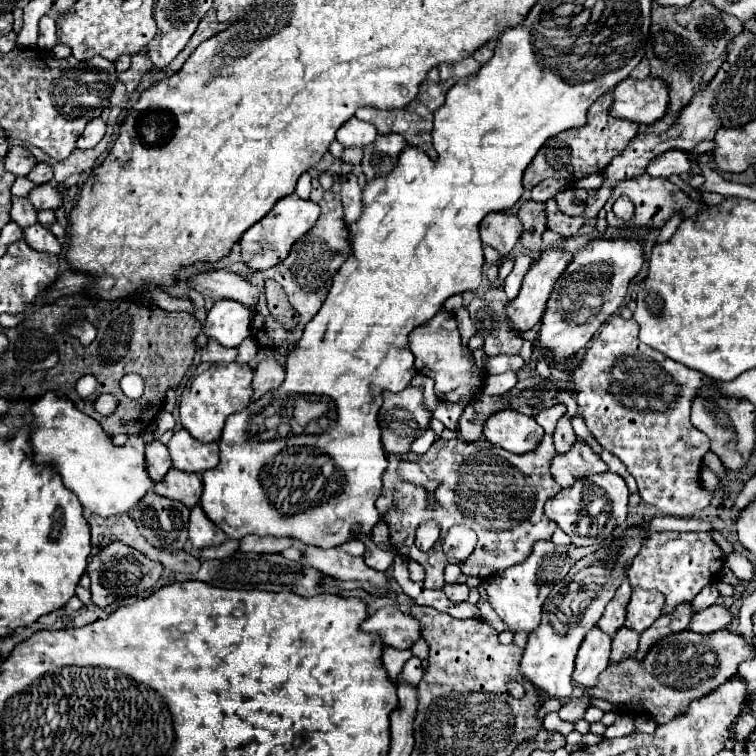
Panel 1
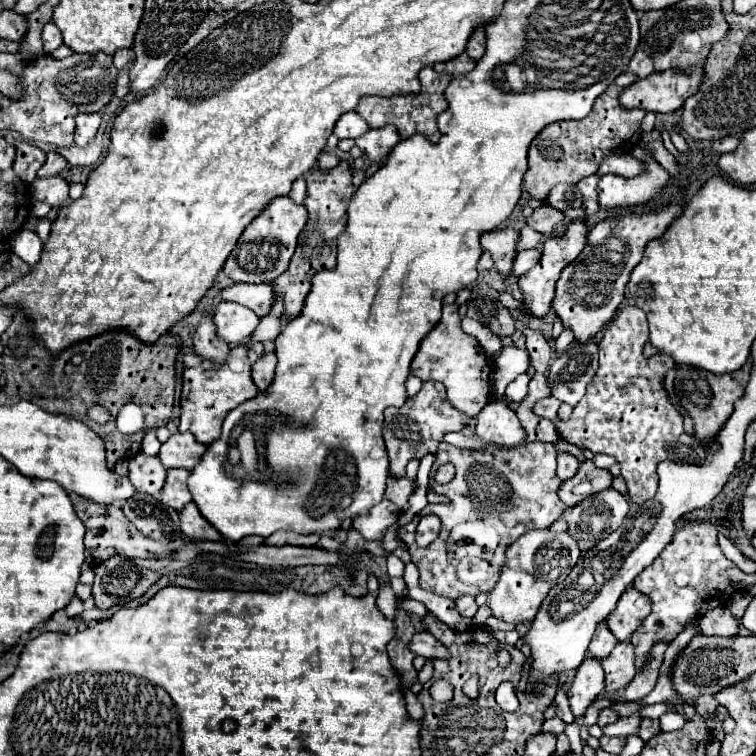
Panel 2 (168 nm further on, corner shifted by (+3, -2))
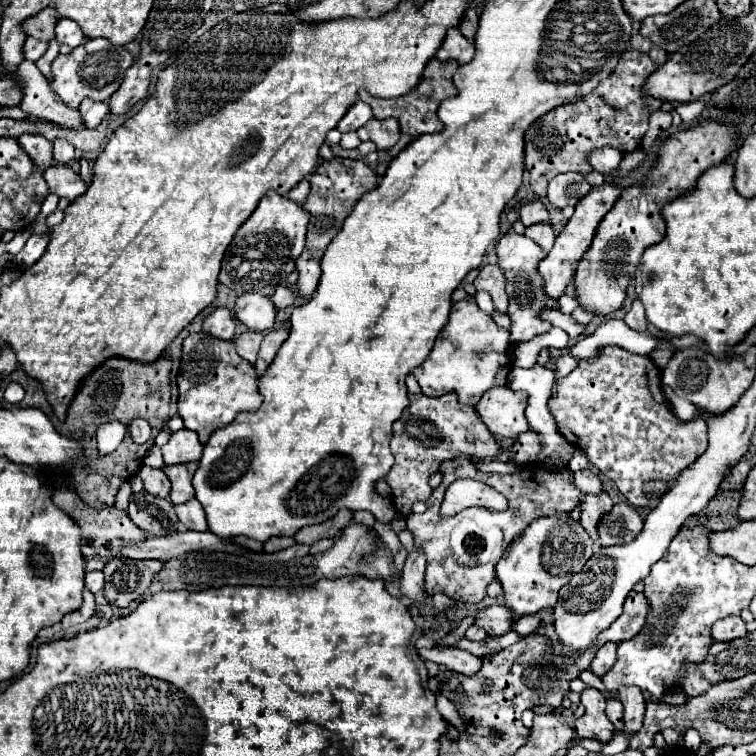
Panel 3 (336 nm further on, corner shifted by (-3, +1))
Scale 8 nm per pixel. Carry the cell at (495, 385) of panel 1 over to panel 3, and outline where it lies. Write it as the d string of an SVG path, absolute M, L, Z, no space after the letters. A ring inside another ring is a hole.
M512 367L510 375L508 375L508 385L512 389L522 389L528 393L528 407L526 407L526 417L528 417L528 423L530 423L530 429L534 433L538 433L540 437L540 455L536 461L537 465L548 467L548 469L566 469L572 455L574 455L574 447L564 439L564 435L558 431L556 423L554 423L554 417L550 415L548 411L548 399L552 397L552 387L556 383L556 373L548 367L530 367L530 369L520 369L520 367Z

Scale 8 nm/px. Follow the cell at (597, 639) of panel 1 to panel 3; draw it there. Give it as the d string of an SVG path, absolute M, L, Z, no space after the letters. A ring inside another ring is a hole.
M588 687L586 691L582 691L582 705L584 705L584 715L574 723L576 729L574 741L596 739L600 743L608 743L616 729L604 713L606 699L602 697L602 693Z

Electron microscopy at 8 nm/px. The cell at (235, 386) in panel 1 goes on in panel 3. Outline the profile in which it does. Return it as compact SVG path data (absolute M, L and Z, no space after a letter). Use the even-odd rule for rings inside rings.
M190 333L184 339L176 381L178 415L182 417L186 429L198 433L200 443L206 443L216 429L232 423L238 413L252 413L262 405L262 395L258 393L258 375L254 367L236 355L232 341L222 341L208 333Z

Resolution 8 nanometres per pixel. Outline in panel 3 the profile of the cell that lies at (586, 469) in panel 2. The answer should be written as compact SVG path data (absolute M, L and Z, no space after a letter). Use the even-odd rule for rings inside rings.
M604 491L604 493L600 493L600 495L586 495L580 505L582 505L580 523L582 523L582 527L588 531L590 539L592 539L594 543L598 543L598 523L600 523L600 519L602 519L606 513L610 513L610 509L612 509L614 503L612 503L610 495Z

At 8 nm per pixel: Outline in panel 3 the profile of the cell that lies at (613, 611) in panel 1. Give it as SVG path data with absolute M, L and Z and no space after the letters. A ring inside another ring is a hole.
M606 643L594 657L592 665L590 665L590 671L596 675L596 677L604 677L608 673L608 669L612 667L612 663L616 663L616 647L614 643Z

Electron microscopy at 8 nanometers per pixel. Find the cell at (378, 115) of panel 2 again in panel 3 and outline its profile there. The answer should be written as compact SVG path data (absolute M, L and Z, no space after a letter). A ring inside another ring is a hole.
M434 57L434 59L428 61L426 75L422 77L422 81L414 89L416 91L416 99L410 99L410 97L414 97L414 93L404 95L404 97L396 97L396 99L378 99L378 97L372 97L372 95L360 95L360 99L366 101L372 107L376 119L396 117L400 121L402 133L406 133L410 137L420 137L424 133L440 133L442 131L442 121L438 119L436 111L438 111L438 105L440 105L440 101L444 97L448 99L448 97L456 95L456 87L452 83L452 75L454 75L456 69L458 69L458 61L456 59L440 61L440 59Z

